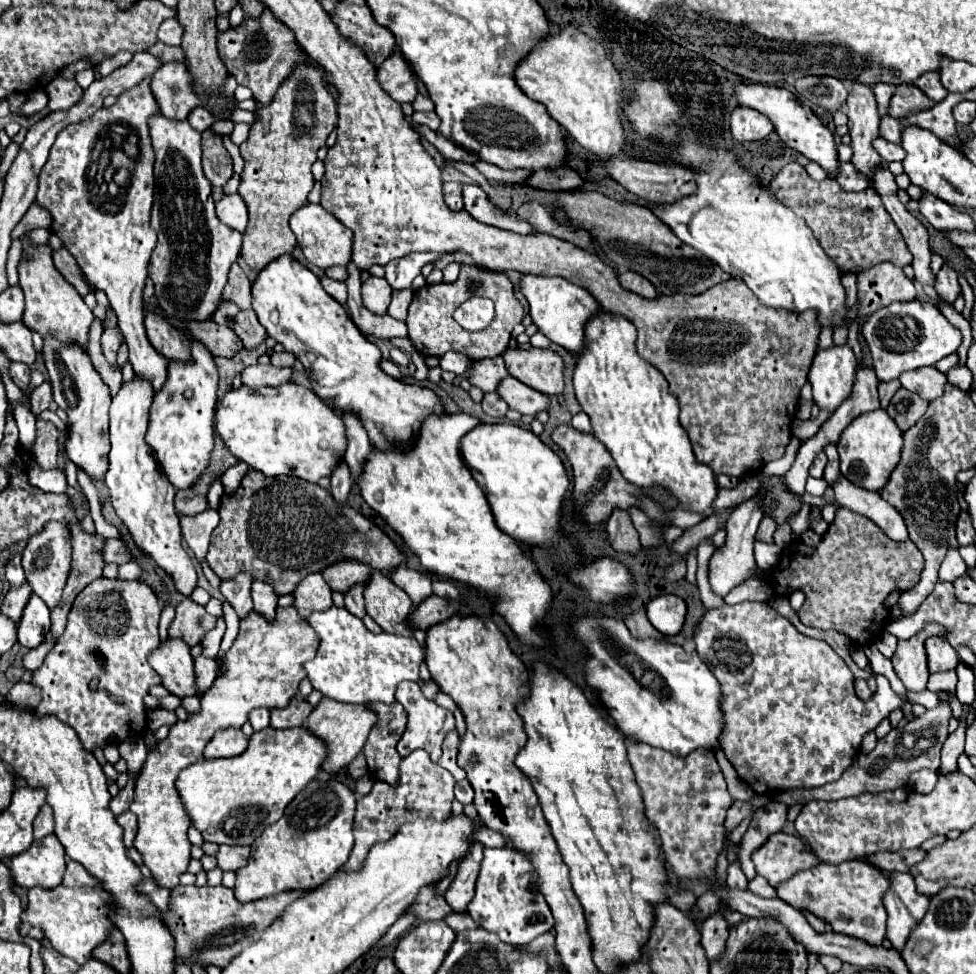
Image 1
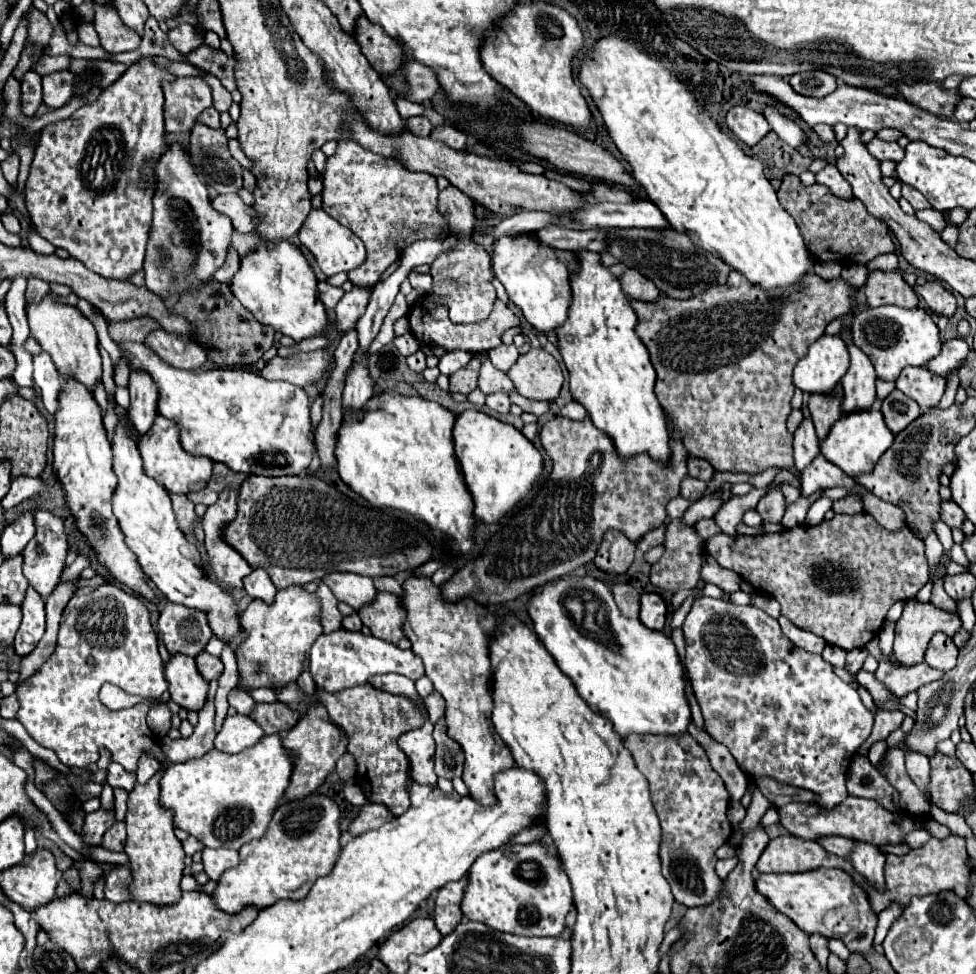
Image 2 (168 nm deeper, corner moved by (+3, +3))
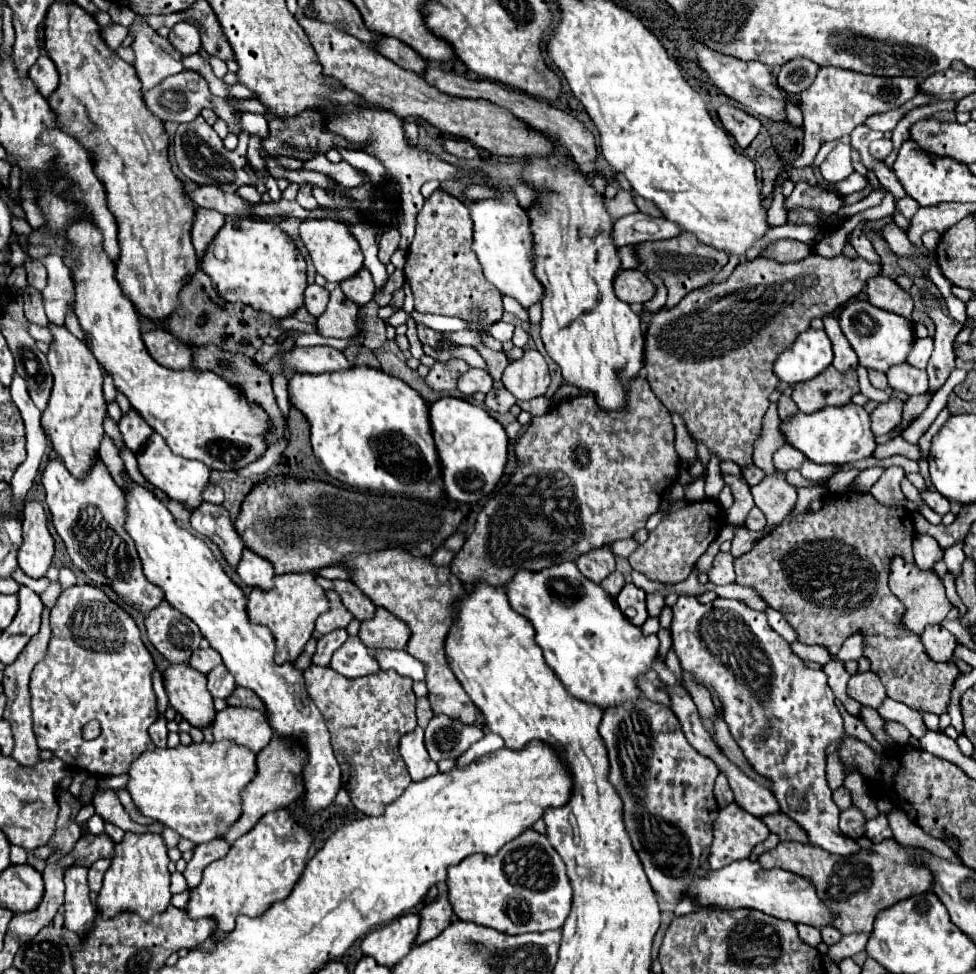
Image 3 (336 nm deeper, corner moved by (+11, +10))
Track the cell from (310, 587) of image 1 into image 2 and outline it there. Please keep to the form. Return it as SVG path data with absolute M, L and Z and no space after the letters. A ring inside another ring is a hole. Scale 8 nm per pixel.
M324 583L318 585L316 597L320 601L320 625L322 625L324 633L336 631L340 627L340 623L342 623L342 615L340 615L338 607L336 607L338 599L332 595L332 591Z

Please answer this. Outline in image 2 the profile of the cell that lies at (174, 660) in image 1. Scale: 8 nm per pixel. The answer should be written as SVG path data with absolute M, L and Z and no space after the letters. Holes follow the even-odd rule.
M172 655L170 661L164 663L164 677L174 703L194 711L204 705L208 683L198 673L194 659L188 655Z

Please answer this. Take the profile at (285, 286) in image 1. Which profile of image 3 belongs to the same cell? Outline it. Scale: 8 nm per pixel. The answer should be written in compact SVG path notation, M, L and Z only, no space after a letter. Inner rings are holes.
M228 220L208 244L200 268L226 302L244 302L274 318L288 318L304 304L306 262L296 244L274 222Z

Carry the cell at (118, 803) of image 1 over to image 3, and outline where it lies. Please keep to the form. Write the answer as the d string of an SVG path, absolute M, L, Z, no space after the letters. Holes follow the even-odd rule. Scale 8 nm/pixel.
M72 866L64 876L66 892L64 892L64 924L72 932L86 932L90 928L90 920L94 920L96 908L88 896L88 868Z

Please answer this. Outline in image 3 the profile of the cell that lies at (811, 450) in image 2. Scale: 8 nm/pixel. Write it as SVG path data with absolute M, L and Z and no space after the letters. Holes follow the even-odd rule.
M780 396L780 400L778 400L778 416L782 418L782 420L788 420L794 412L798 412L798 406L792 402L792 398L790 396Z

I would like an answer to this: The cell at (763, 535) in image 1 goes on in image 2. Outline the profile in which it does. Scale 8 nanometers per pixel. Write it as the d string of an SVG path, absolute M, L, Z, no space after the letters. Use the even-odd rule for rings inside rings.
M772 491L766 497L760 499L756 511L760 513L764 523L770 521L782 521L782 515L786 511L786 503L784 503L784 495L780 491Z

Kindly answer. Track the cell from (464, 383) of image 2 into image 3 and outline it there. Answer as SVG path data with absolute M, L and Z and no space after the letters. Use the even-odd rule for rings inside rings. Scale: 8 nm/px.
M456 358L448 360L444 364L436 362L424 380L434 390L454 390L458 376L468 372L468 368L470 366L464 360L456 360Z

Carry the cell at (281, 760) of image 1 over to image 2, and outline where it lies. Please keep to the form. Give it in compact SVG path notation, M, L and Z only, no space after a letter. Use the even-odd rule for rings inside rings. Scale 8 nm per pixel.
M266 735L256 745L230 755L216 749L208 751L200 759L190 759L184 763L172 763L166 767L160 779L160 803L174 811L174 825L188 831L200 839L206 847L228 847L240 849L244 843L264 835L280 799L290 783L292 771L296 767L296 757L284 749L280 735Z

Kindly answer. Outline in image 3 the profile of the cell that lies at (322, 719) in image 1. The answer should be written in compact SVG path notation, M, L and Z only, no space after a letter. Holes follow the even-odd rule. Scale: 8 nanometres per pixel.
M272 738L272 742L256 756L256 776L254 780L242 790L242 816L238 820L238 824L234 824L234 828L230 828L230 832L224 836L224 840L232 846L240 836L244 836L266 812L270 810L280 810L284 806L288 806L290 802L298 800L302 794L302 768L306 764L306 756L302 754L302 750L298 750L296 746L288 746L278 738Z

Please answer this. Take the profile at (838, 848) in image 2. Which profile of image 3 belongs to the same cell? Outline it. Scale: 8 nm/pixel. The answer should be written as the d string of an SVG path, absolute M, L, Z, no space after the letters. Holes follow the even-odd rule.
M776 812L776 814L770 814L770 816L762 816L760 820L770 828L770 832L778 834L780 840L808 842L806 832L804 832L794 820L790 820L790 818L788 818L786 814L782 814L782 812Z

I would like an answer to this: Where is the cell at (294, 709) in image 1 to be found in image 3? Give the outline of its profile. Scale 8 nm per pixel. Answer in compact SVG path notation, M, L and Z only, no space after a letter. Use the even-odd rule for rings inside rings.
M240 686L234 688L234 692L230 694L230 698L226 698L226 702L228 702L228 706L250 706L250 708L264 710L262 700L254 692L250 692L246 688L240 688Z

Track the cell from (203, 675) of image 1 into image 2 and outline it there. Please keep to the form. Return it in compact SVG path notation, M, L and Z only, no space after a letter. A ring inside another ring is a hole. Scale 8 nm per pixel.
M202 651L198 657L196 657L196 667L200 671L200 675L206 679L206 681L212 681L216 677L222 675L222 661L220 657L212 657L210 653Z

